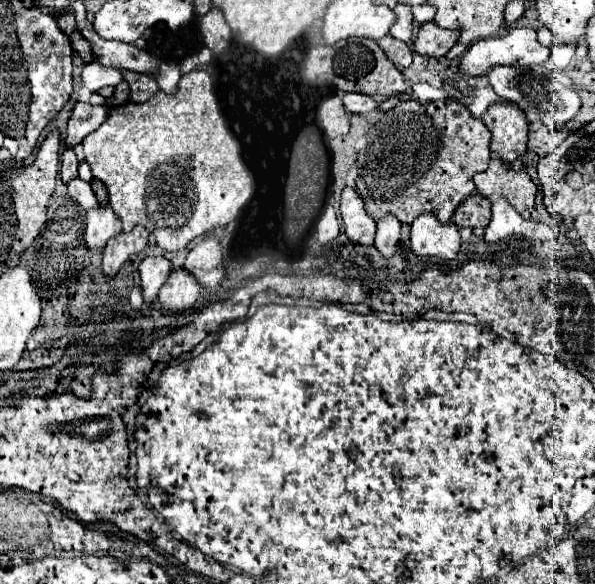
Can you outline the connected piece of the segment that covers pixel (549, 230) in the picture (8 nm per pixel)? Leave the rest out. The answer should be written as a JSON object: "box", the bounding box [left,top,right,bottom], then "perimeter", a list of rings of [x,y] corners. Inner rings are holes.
{"box":[484,197,560,243],"perimeter":[[[492,197],[492,217],[484,231],[484,239],[488,243],[496,243],[500,239],[530,239],[530,241],[552,241],[560,235],[558,227],[546,225],[542,221],[522,219],[520,213],[508,203],[504,197]]]}

